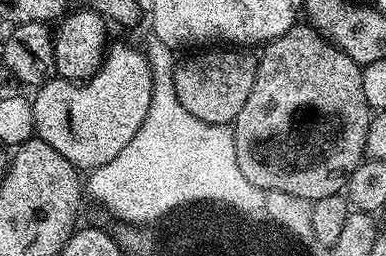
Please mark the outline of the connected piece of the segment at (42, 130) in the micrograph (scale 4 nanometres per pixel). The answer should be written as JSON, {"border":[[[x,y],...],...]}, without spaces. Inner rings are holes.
{"border":[[[117,43],[114,47],[112,44],[106,50],[105,61],[101,68],[90,79],[70,81],[53,77],[42,82],[41,85],[37,96],[32,96],[31,99],[36,134],[43,141],[47,141],[51,149],[67,157],[67,161],[71,161],[78,169],[102,167],[107,161],[111,161],[125,148],[127,141],[131,141],[131,137],[139,133],[139,125],[143,125],[147,117],[147,109],[151,109],[151,93],[153,92],[151,65],[140,46],[132,47],[129,43]]]}

